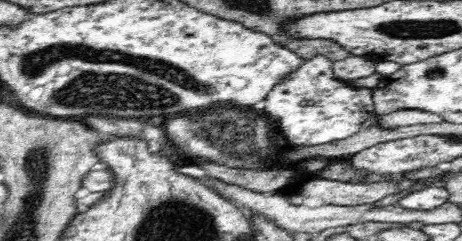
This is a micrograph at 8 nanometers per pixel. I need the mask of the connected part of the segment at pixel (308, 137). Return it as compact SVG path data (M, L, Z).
M315 55L283 77L267 97L256 106L271 121L279 125L291 147L325 145L355 135L362 123L375 115L372 90L353 87L351 82L334 76L333 61L324 55Z

